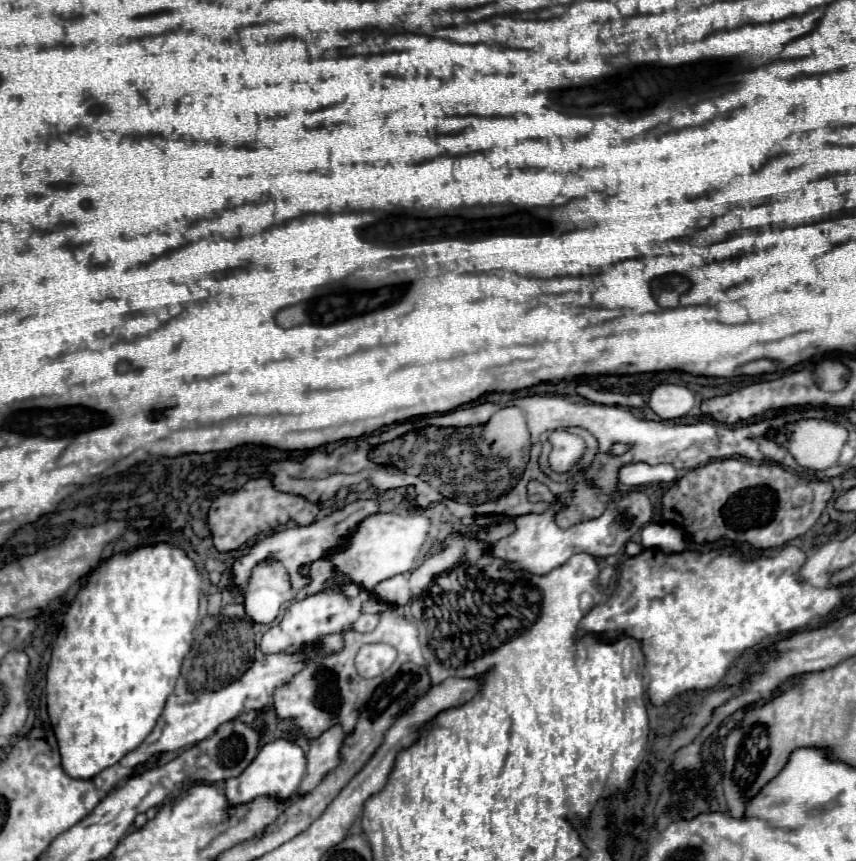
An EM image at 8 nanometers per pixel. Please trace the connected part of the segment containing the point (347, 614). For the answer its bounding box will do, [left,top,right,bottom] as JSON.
[261,590,373,654]

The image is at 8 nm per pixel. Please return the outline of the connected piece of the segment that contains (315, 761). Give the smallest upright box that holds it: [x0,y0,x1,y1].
[297,726,347,796]

